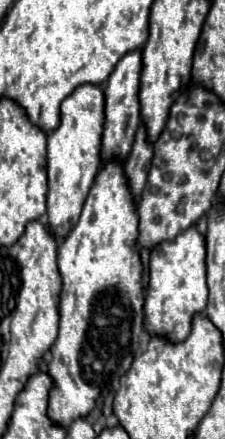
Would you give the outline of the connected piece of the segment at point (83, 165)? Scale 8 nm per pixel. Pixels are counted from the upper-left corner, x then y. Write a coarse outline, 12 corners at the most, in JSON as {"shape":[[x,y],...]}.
{"shape":[[102,86],[48,134],[48,226],[64,238],[100,170]]}

